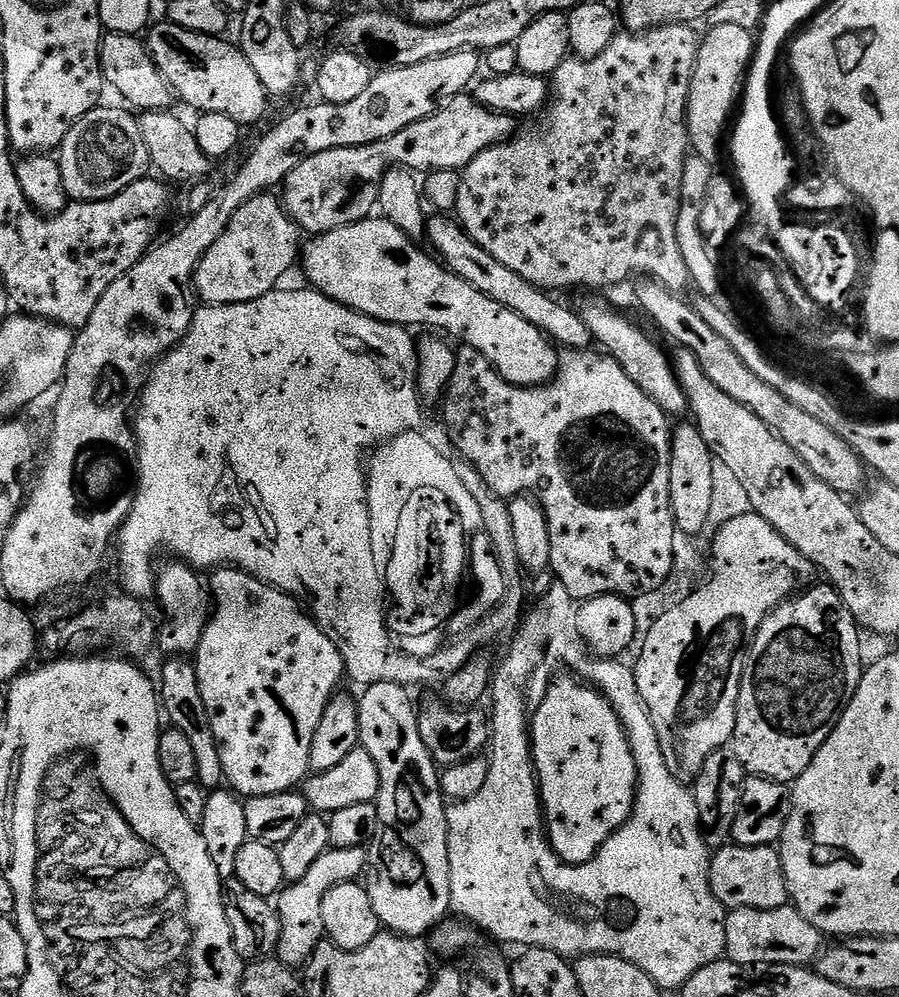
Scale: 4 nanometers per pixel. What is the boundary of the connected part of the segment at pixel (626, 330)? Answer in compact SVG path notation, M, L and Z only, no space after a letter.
M588 304L585 308L582 308L582 315L586 322L586 330L590 330L593 341L607 355L614 358L614 362L618 362L618 366L622 366L622 370L626 370L626 374L630 377L630 382L634 382L634 386L638 386L638 390L642 390L649 396L649 398L659 406L663 412L667 412L669 417L680 418L676 416L685 415L688 412L688 399L686 394L682 390L680 380L677 379L673 363L664 354L663 350L646 336L642 329L636 325L631 324L626 317L620 312L615 312L612 308L603 308L600 304Z

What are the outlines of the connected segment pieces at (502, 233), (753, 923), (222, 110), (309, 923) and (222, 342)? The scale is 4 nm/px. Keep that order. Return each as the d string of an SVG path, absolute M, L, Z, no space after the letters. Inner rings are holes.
M663 24L657 28L648 28L645 32L630 32L627 30L617 31L614 42L610 42L610 46L606 46L606 50L602 50L602 54L598 54L598 58L590 58L589 60L577 60L569 58L562 62L562 66L558 66L558 70L553 72L550 77L551 96L546 105L546 111L543 113L544 121L537 128L532 128L529 132L521 131L512 137L511 140L504 144L495 144L494 147L486 149L482 154L478 154L478 158L474 158L474 162L470 162L460 172L460 185L458 186L458 202L454 209L455 219L461 228L478 246L482 246L482 250L486 250L486 254L490 254L498 262L502 262L502 266L514 270L514 274L518 274L521 278L526 278L526 282L530 282L535 288L543 288L545 290L556 290L552 288L608 288L611 284L620 284L623 280L628 280L631 276L635 278L647 278L656 280L660 284L664 284L669 290L680 294L685 290L684 287L690 284L688 275L688 267L686 266L686 258L683 250L678 246L678 238L676 237L676 219L680 213L680 179L684 173L684 164L690 155L690 145L688 142L688 95L690 94L690 82L694 74L694 66L698 62L698 50L700 49L701 33L695 32L692 24Z
M785 906L774 910L733 908L725 915L726 956L735 964L798 964L808 966L822 951L822 933L797 908Z
M167 22L161 24L153 23L146 32L146 43L148 53L154 58L162 78L172 87L173 93L184 104L189 104L193 108L193 113L203 114L227 114L234 118L242 126L256 124L268 112L270 97L266 86L262 86L262 81L258 79L258 73L254 71L254 66L250 66L250 58L246 58L244 51L235 43L232 44L228 38L219 36L207 36L206 34L194 34L190 30L182 30L178 26Z
M329 847L328 851L306 870L302 878L291 881L279 893L274 907L277 916L280 917L280 941L275 950L275 955L280 963L288 965L296 970L307 965L312 952L325 939L324 927L322 926L322 898L334 890L339 884L350 884L357 879L356 876L365 871L368 863L368 853L364 848L354 850L338 850ZM280 900L280 901L279 901ZM300 964L300 965L299 965Z
M311 286L303 287L304 288L296 288L293 290L293 292L284 292L285 290L277 290L271 292L270 294L266 294L262 298L254 298L254 302L238 302L237 304L213 304L211 306L197 307L194 318L192 319L192 325L190 326L190 330L187 332L187 334L185 334L185 336L181 338L179 344L177 344L176 347L172 348L164 356L161 356L160 359L152 365L150 371L147 373L144 391L140 393L138 407L134 412L134 435L136 437L136 459L134 461L134 493L136 492L136 496L133 495L131 497L132 509L130 510L130 514L126 518L126 522L124 523L124 525L122 525L118 533L118 548L120 544L120 576L122 579L124 579L123 591L127 593L127 595L137 598L145 598L144 596L148 595L149 597L151 597L153 595L154 589L156 587L157 573L154 571L154 567L152 568L152 559L154 559L155 556L159 554L159 552L169 552L169 557L179 558L181 561L188 565L191 565L192 568L196 570L203 570L202 568L208 568L207 570L215 570L218 568L223 568L225 566L240 568L242 569L242 571L248 572L250 573L250 575L255 576L256 579L260 580L262 583L269 584L271 588L276 588L277 590L279 590L279 592L286 592L289 596L294 596L297 598L305 598L304 596L308 596L309 605L307 604L307 607L310 609L310 615L312 619L320 625L322 631L328 635L328 637L330 638L330 642L334 642L334 646L342 654L342 658L344 659L344 671L349 681L352 679L354 683L360 684L359 686L377 684L378 682L394 682L395 684L403 684L405 686L413 686L412 684L434 684L436 682L437 684L441 683L447 680L449 677L453 676L453 674L455 674L457 670L460 669L468 659L468 654L464 652L462 647L456 644L444 644L442 646L439 646L436 640L440 640L445 636L446 624L444 621L434 620L430 616L436 616L440 612L440 592L444 592L444 594L454 594L454 582L456 582L456 580L452 580L452 574L448 574L446 572L448 567L458 566L458 574L465 574L468 571L469 561L462 558L462 555L460 555L460 501L462 501L464 498L465 490L468 491L468 496L473 500L474 503L476 503L476 508L478 511L480 511L480 520L482 523L484 523L485 533L483 532L483 535L488 541L486 550L495 549L497 553L500 554L501 552L502 555L509 557L511 557L514 552L514 532L510 530L510 510L508 509L507 503L505 503L505 501L501 499L501 497L493 496L492 493L489 492L488 487L484 484L483 480L481 480L480 475L475 472L470 464L461 463L459 465L460 469L458 469L456 472L455 466L452 465L451 462L448 461L447 458L444 457L443 454L440 453L439 450L436 449L435 446L432 445L431 442L428 441L422 433L404 432L407 430L407 428L414 427L415 424L418 423L419 420L424 416L423 410L420 409L420 407L422 407L422 401L419 391L416 387L416 374L418 371L418 344L415 339L412 341L412 336L410 333L408 333L411 331L409 331L407 327L398 324L387 324L386 322L382 322L381 320L375 320L374 318L370 318L369 316L364 316L360 312L350 310L346 306L342 306L338 302L334 302L330 298L326 298ZM389 440L394 441L394 446L390 446L390 450L386 450L386 454L384 454L384 462L382 462L382 446L387 444ZM370 450L371 452L375 450L374 455L370 460L370 468L386 468L386 472L384 472L384 474L386 474L386 478L390 478L390 476L392 476L392 478L406 478L406 482L410 484L410 486L408 486L408 490L414 490L414 488L418 488L420 492L424 492L424 490L430 490L434 498L436 498L436 496L440 494L440 500L442 500L442 504L436 504L438 508L424 508L424 510L422 510L422 508L414 508L414 504L412 504L412 506L408 506L408 508L406 508L406 512L424 512L424 516L402 516L402 522L400 522L400 528L398 528L398 538L393 538L390 542L388 548L388 554L390 554L390 556L388 560L386 558L386 565L384 568L385 580L387 582L386 590L388 591L388 601L390 602L390 608L412 608L412 616L400 616L400 620L378 620L378 602L380 602L380 598L374 598L374 596L378 596L380 592L376 592L376 588L372 588L372 586L374 586L374 584L380 584L381 582L376 582L376 576L374 576L374 574L370 574L370 572L362 572L362 568L366 568L366 564L368 564L368 552L378 552L378 550L374 546L370 546L370 506L368 505L368 503L370 502L370 494L368 493L368 473L366 471L366 464L364 466L364 455L366 455ZM372 604L376 604L376 614L368 614L368 618L366 618L366 616L364 616L364 612L366 612L366 608L368 608L368 606L372 606ZM419 616L420 628L416 628L416 624L412 624L412 619L418 618Z

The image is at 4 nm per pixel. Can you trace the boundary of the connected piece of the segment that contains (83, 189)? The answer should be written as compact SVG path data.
M98 106L90 114L83 116L72 127L70 134L66 134L58 149L64 188L76 202L108 200L126 190L126 186L130 186L135 180L145 179L150 172L148 151L146 142L142 142L139 119L123 107L104 107Z

